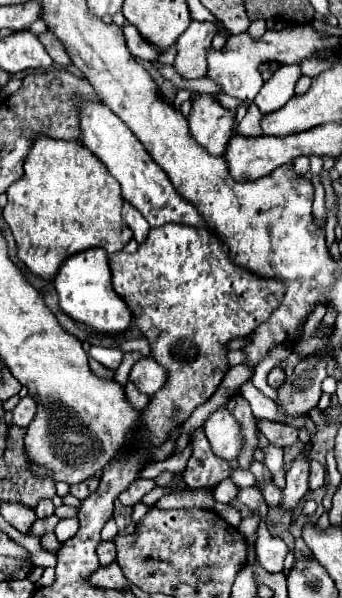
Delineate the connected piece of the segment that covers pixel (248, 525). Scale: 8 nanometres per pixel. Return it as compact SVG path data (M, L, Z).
M252 515L241 520L241 524L237 526L237 532L245 538L245 542L253 536L253 532L257 530L257 524L259 524L259 518L257 518L257 515Z

